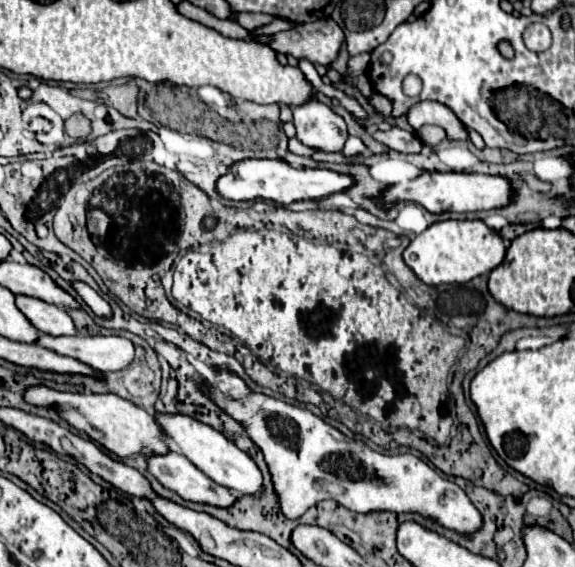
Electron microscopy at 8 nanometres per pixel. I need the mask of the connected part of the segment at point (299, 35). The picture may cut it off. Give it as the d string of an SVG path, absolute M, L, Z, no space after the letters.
M333 19L301 23L289 31L273 35L273 37L261 37L261 41L269 41L269 45L275 51L289 53L297 59L305 57L311 63L319 63L319 65L327 67L327 75L333 83L337 83L341 79L333 71L331 63L337 59L343 43L345 43L345 35L343 35L343 29Z

